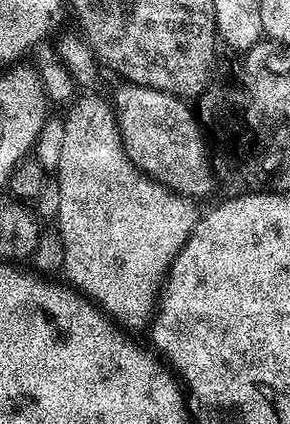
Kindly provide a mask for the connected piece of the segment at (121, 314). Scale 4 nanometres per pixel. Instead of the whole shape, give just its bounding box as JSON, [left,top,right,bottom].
[55,92,199,332]

